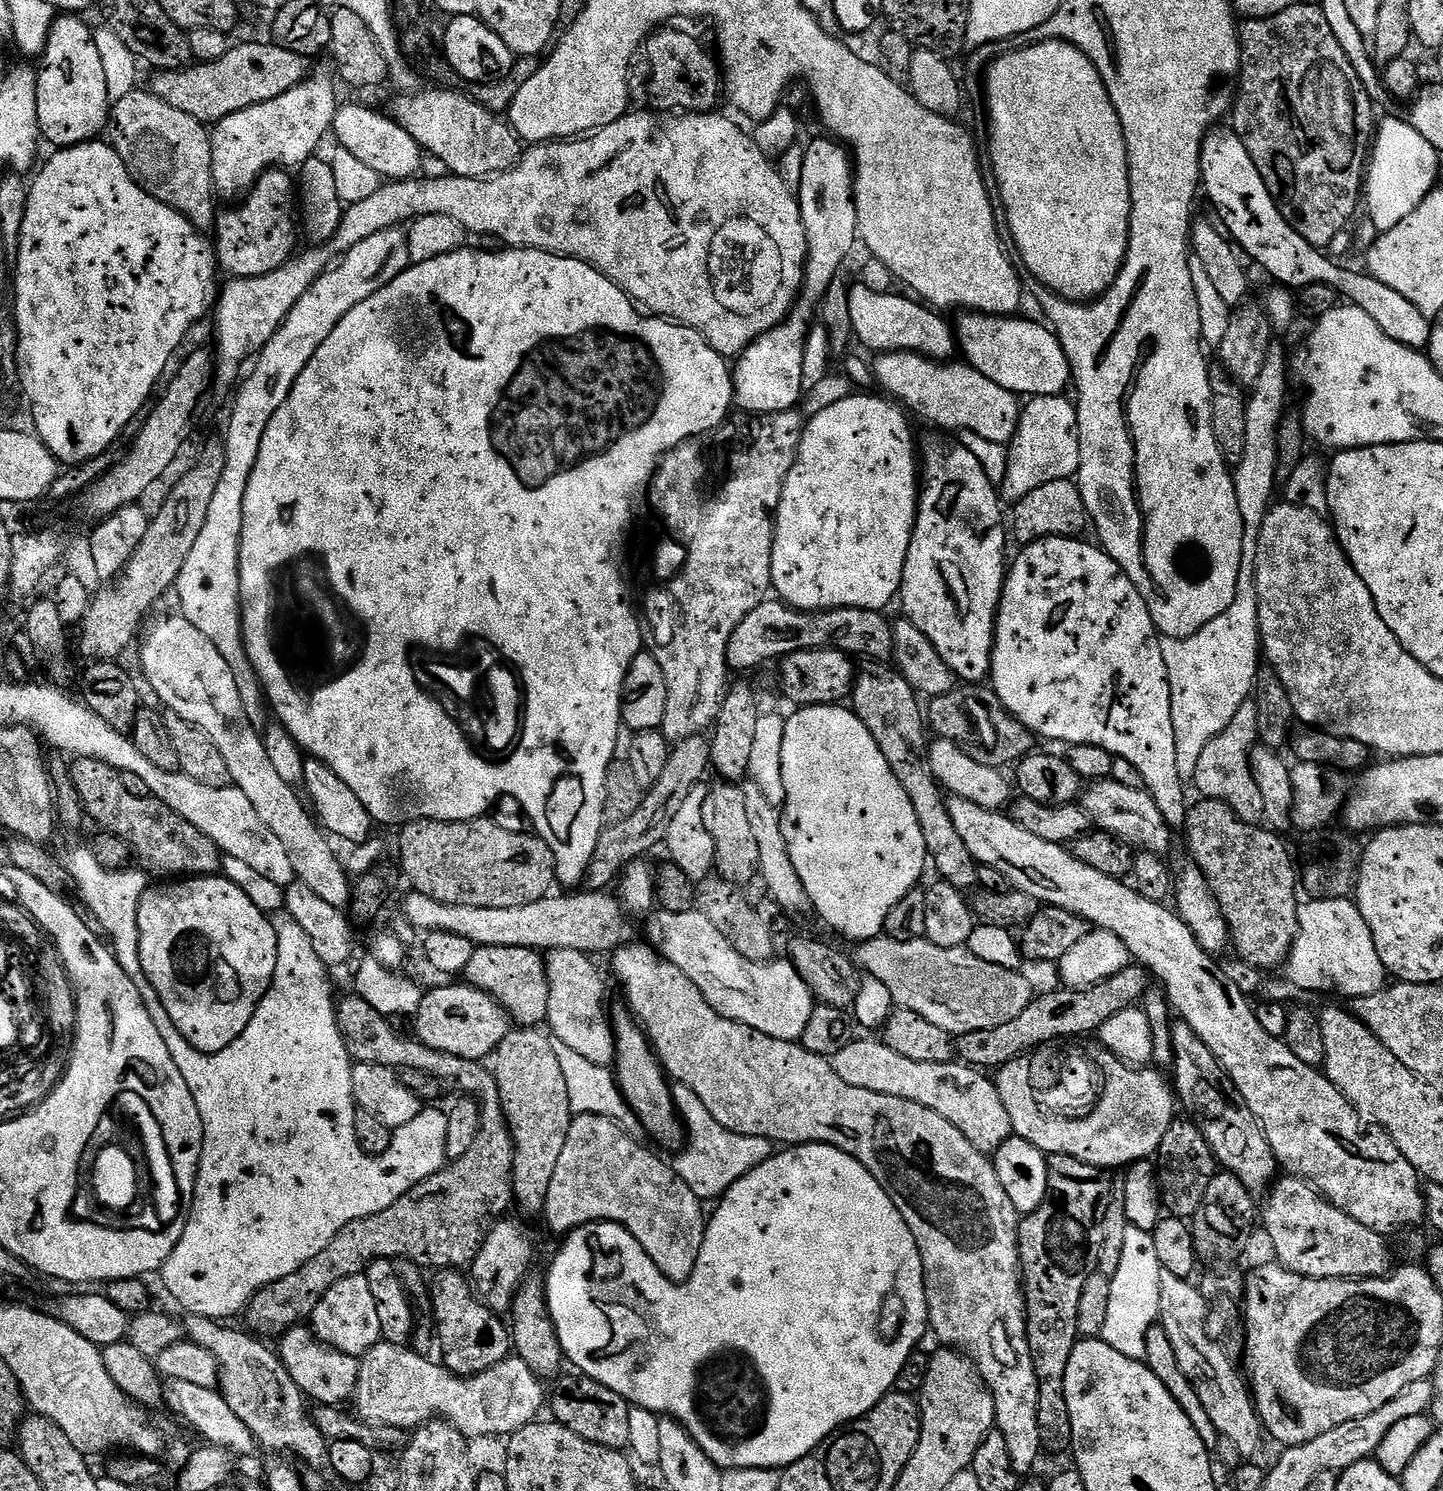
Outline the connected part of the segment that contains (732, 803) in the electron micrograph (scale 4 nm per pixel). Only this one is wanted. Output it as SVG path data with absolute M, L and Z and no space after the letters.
M716 782L712 789L704 792L702 802L702 822L706 826L706 834L714 842L716 862L715 871L722 879L737 886L745 886L757 879L760 871L758 862L758 841L750 827L746 815L746 798L742 794L740 784L736 782Z

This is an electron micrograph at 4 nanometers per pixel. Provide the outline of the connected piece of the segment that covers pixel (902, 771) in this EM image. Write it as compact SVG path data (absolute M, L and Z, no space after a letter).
M864 658L859 661L856 669L856 681L853 682L850 693L850 707L862 722L862 726L870 730L874 742L878 742L878 750L882 750L886 762L890 762L890 770L894 770L894 778L902 782L902 790L910 794L910 802L914 802L914 814L918 814L918 826L922 826L922 838L926 838L928 859L931 867L936 867L936 872L940 875L937 877L943 883L952 884L961 890L967 889L967 884L975 885L978 867L976 859L970 854L970 850L966 850L966 842L962 842L958 829L954 827L954 822L950 819L945 793L928 765L927 754L930 740L929 737L924 737L926 716L922 711L921 697L891 663Z

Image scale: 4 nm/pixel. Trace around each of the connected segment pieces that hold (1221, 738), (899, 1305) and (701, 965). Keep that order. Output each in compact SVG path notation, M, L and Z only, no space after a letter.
M1244 703L1234 714L1234 718L1230 718L1226 730L1219 732L1202 750L1194 777L1194 783L1201 797L1223 800L1230 806L1230 810L1234 810L1234 814L1238 814L1238 818L1242 818L1242 822L1247 824L1260 824L1264 820L1262 794L1258 790L1258 782L1254 782L1252 777L1252 767L1248 765L1250 745L1257 739L1257 722L1258 710L1255 703Z
M801 1144L799 1146L788 1146L783 1150L777 1151L766 1162L754 1166L754 1170L750 1170L745 1176L738 1178L738 1182L734 1182L734 1186L730 1186L730 1190L720 1197L715 1208L716 1213L713 1216L711 1213L706 1220L704 1241L702 1242L702 1250L698 1254L698 1262L690 1274L690 1278L683 1282L666 1278L658 1270L658 1266L654 1266L654 1262L648 1257L646 1250L642 1250L638 1238L634 1238L634 1234L630 1234L630 1230L626 1230L620 1224L612 1224L608 1220L598 1220L595 1223L584 1224L580 1228L572 1229L571 1232L563 1237L564 1245L561 1246L560 1253L553 1258L552 1265L548 1268L548 1280L546 1279L548 1309L556 1327L560 1348L564 1351L567 1363L572 1363L576 1367L573 1369L577 1373L602 1382L602 1386L614 1390L614 1394L618 1394L635 1407L645 1408L678 1421L690 1434L690 1438L694 1438L694 1442L698 1442L698 1446L702 1446L706 1458L713 1460L721 1470L729 1468L771 1468L773 1470L783 1470L789 1464L798 1463L808 1452L813 1452L837 1428L850 1423L852 1420L859 1420L861 1416L866 1415L887 1392L893 1391L895 1384L892 1383L899 1378L900 1371L904 1368L904 1363L911 1358L912 1351L916 1348L916 1343L924 1336L924 1331L927 1333L930 1328L928 1323L928 1303L926 1302L926 1290L924 1289L922 1258L918 1254L918 1246L914 1242L914 1234L910 1234L910 1226L906 1226L906 1218L902 1218L902 1214L898 1214L898 1206L894 1206L894 1202L890 1202L890 1194L886 1194L886 1190L882 1190L882 1186L878 1186L874 1174L870 1174L870 1170L866 1170L866 1166L862 1166L862 1162L858 1162L850 1154L846 1154L829 1144Z
M660 910L657 913L648 924L647 943L665 960L678 966L678 970L682 970L682 974L686 974L686 978L702 990L702 998L710 1002L715 1012L762 1034L770 1034L770 1038L799 1041L814 1001L812 991L806 982L802 982L802 974L794 970L787 958L763 961L738 954L722 930L718 930L718 926L714 926L714 922L701 912L670 913Z

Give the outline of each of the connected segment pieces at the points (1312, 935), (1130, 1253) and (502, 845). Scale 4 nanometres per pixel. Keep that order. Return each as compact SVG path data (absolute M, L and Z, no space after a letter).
M1351 899L1312 900L1305 908L1303 905L1298 912L1298 952L1299 948L1300 972L1308 976L1312 988L1323 986L1320 976L1325 976L1347 998L1379 992L1385 987L1386 969L1382 958L1378 958L1370 926L1366 926L1366 918L1362 918Z
M1128 1227L1122 1241L1122 1260L1118 1262L1118 1270L1110 1277L1110 1302L1106 1306L1102 1333L1103 1340L1114 1346L1114 1350L1133 1358L1143 1357L1147 1330L1160 1320L1161 1269L1153 1233Z
M489 818L479 820L463 820L462 822L442 822L441 820L415 820L413 824L405 824L400 832L400 864L404 867L404 876L412 883L411 887L421 892L426 898L434 898L434 902L446 902L452 906L490 906L494 910L503 910L509 906L530 906L530 902L538 902L543 896L549 895L557 887L556 859L546 846L541 836L528 832L515 832L512 828L503 828Z

